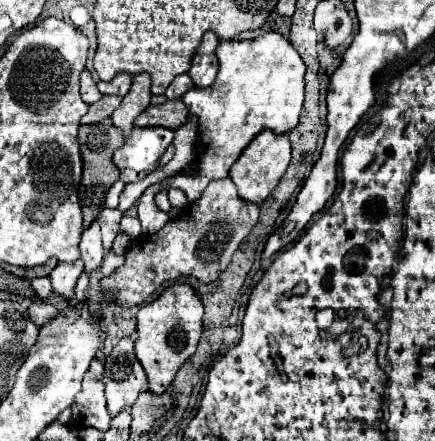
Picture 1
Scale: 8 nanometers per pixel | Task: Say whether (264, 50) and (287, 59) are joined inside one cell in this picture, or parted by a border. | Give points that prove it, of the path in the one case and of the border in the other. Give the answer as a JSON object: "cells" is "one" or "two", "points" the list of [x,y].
{"cells":"one","points":[[275,60]]}

